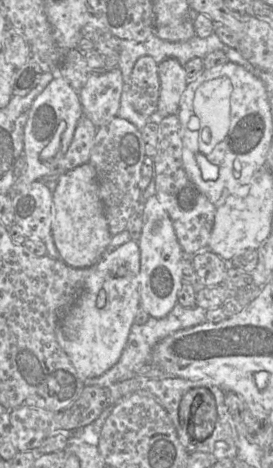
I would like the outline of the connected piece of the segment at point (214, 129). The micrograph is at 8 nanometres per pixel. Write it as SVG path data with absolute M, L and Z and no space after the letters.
M213 78L202 84L196 91L193 110L200 121L199 151L208 155L227 135L230 126L231 84L225 78Z

